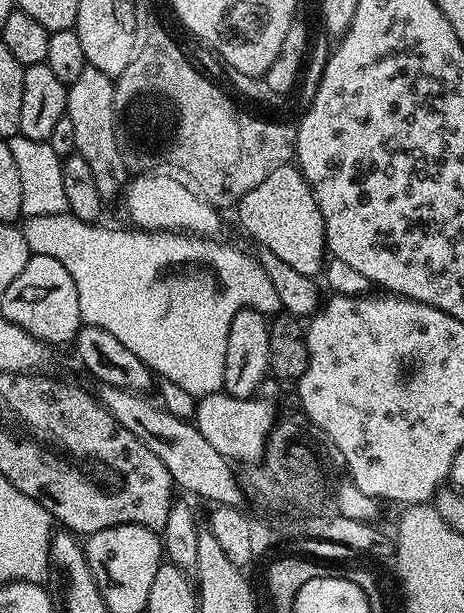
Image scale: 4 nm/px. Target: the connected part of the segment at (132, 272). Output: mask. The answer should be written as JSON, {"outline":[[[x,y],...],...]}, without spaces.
{"outline":[[[66,212],[57,215],[26,217],[21,226],[21,231],[27,240],[27,248],[30,254],[51,256],[51,260],[59,260],[59,264],[63,264],[63,268],[67,268],[67,272],[71,272],[71,280],[75,280],[75,288],[79,292],[79,312],[84,325],[98,326],[107,332],[111,332],[111,336],[115,336],[115,340],[120,340],[127,348],[131,348],[131,352],[135,352],[135,356],[139,356],[139,360],[143,360],[143,364],[147,364],[147,368],[153,371],[158,379],[166,378],[171,380],[171,384],[179,384],[179,388],[183,388],[183,392],[191,392],[196,399],[208,394],[222,393],[227,332],[228,328],[231,327],[232,317],[245,307],[262,312],[268,311],[269,302],[271,306],[271,300],[275,299],[275,284],[271,284],[271,280],[267,280],[267,272],[263,272],[263,268],[258,264],[252,253],[244,254],[243,251],[236,250],[233,246],[224,246],[223,243],[217,242],[221,240],[198,238],[168,230],[156,232],[146,232],[136,228],[112,230],[109,226],[101,225],[97,222],[84,222],[76,218],[74,214]]]}

